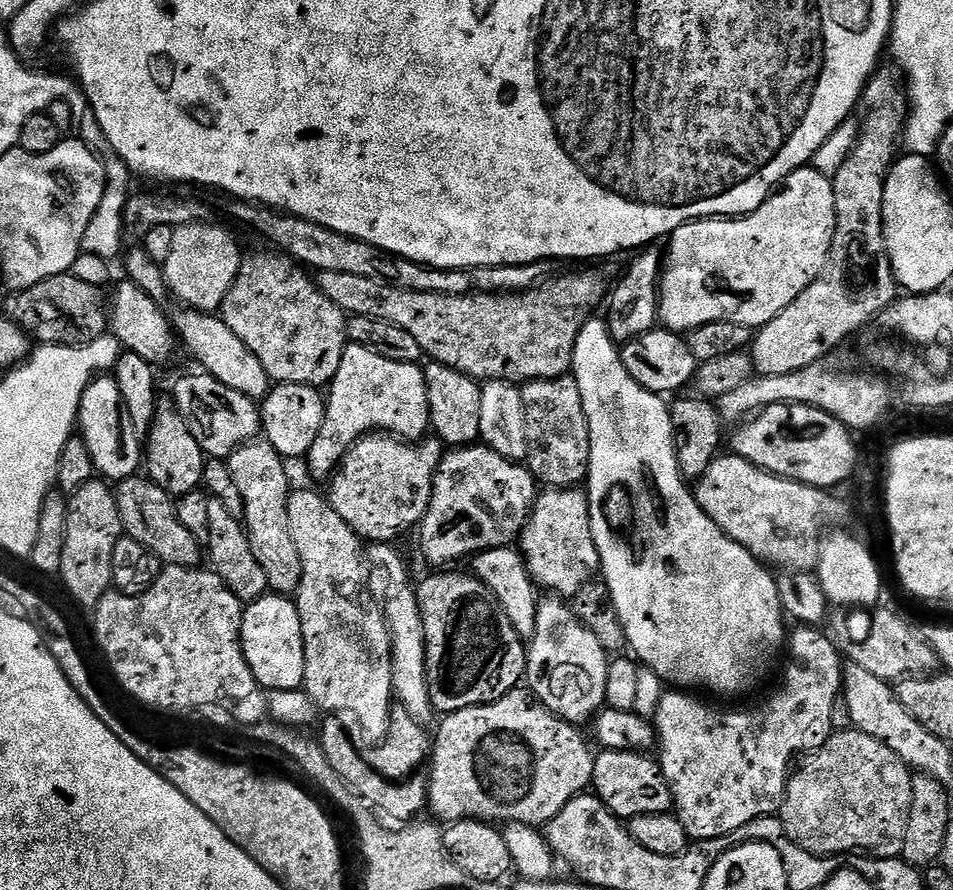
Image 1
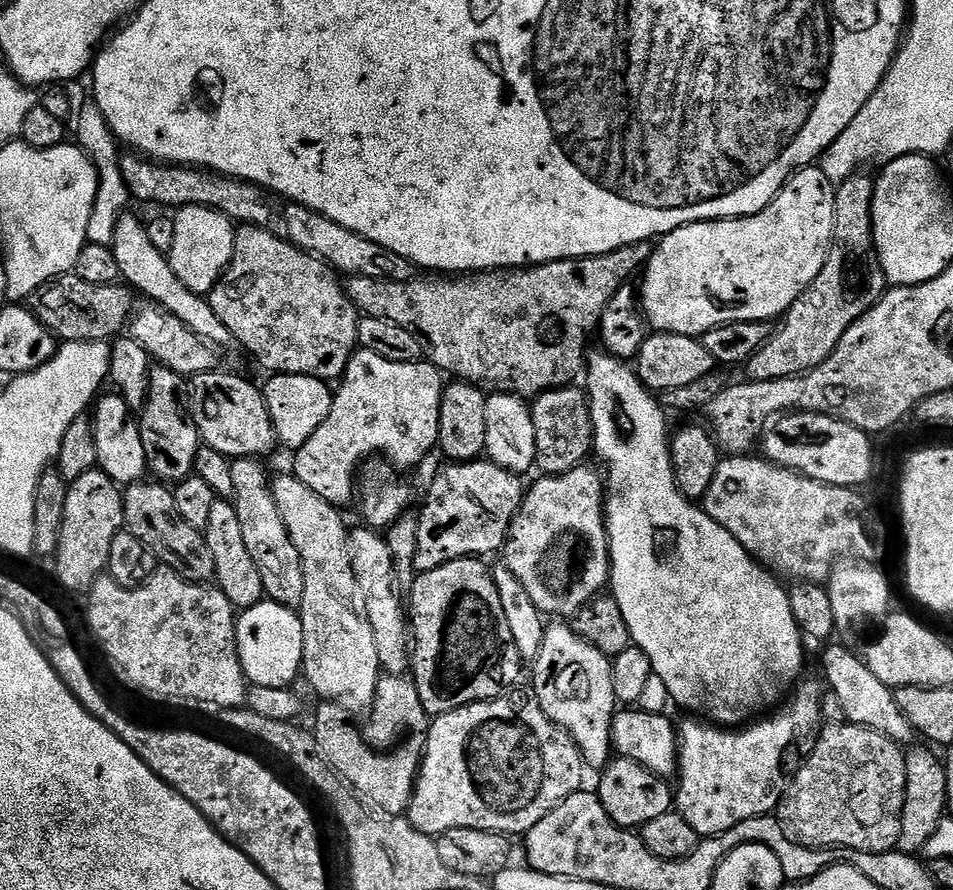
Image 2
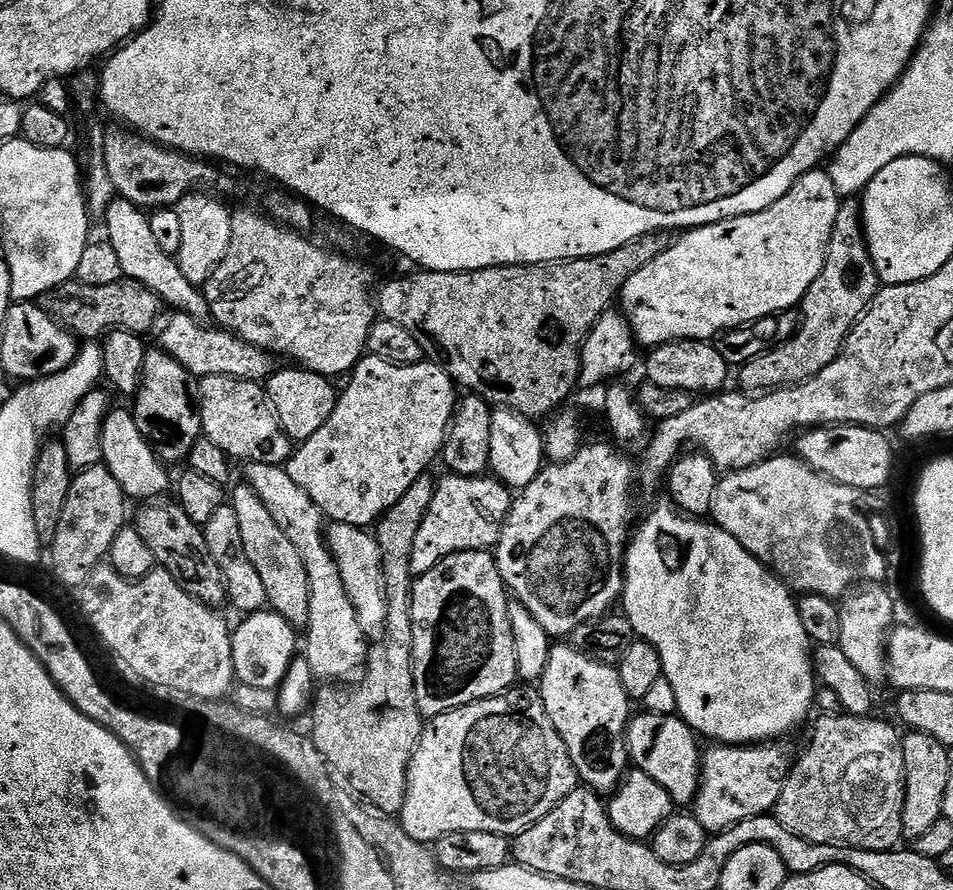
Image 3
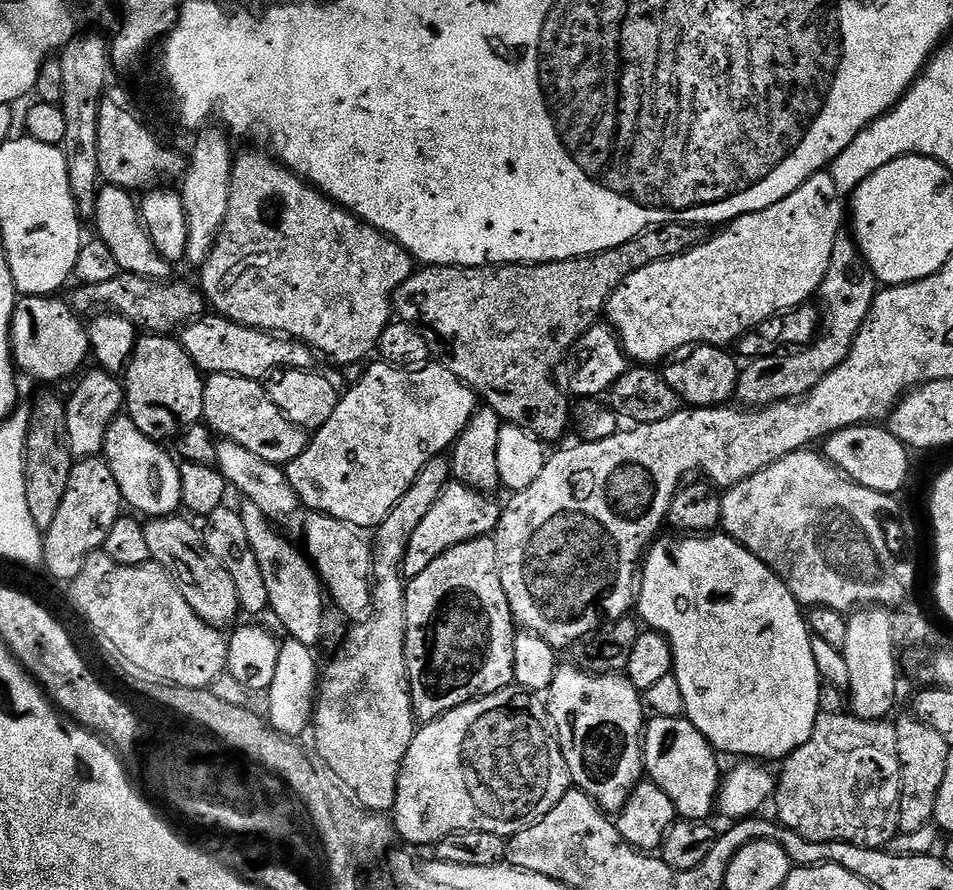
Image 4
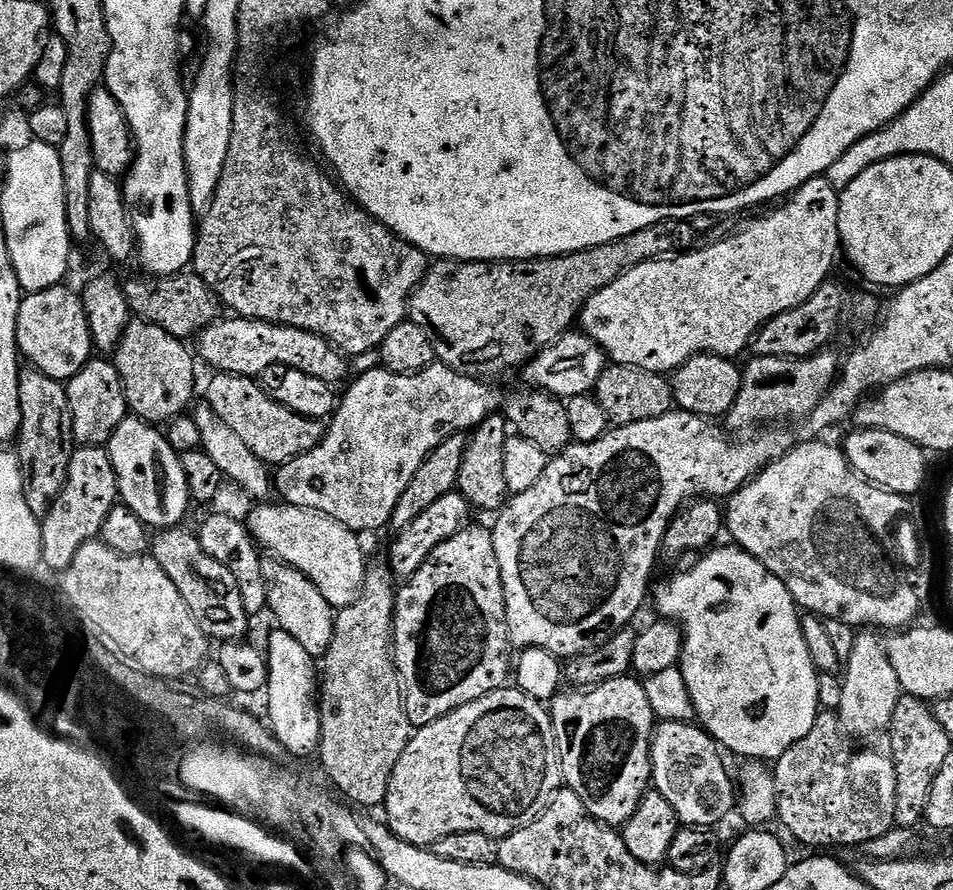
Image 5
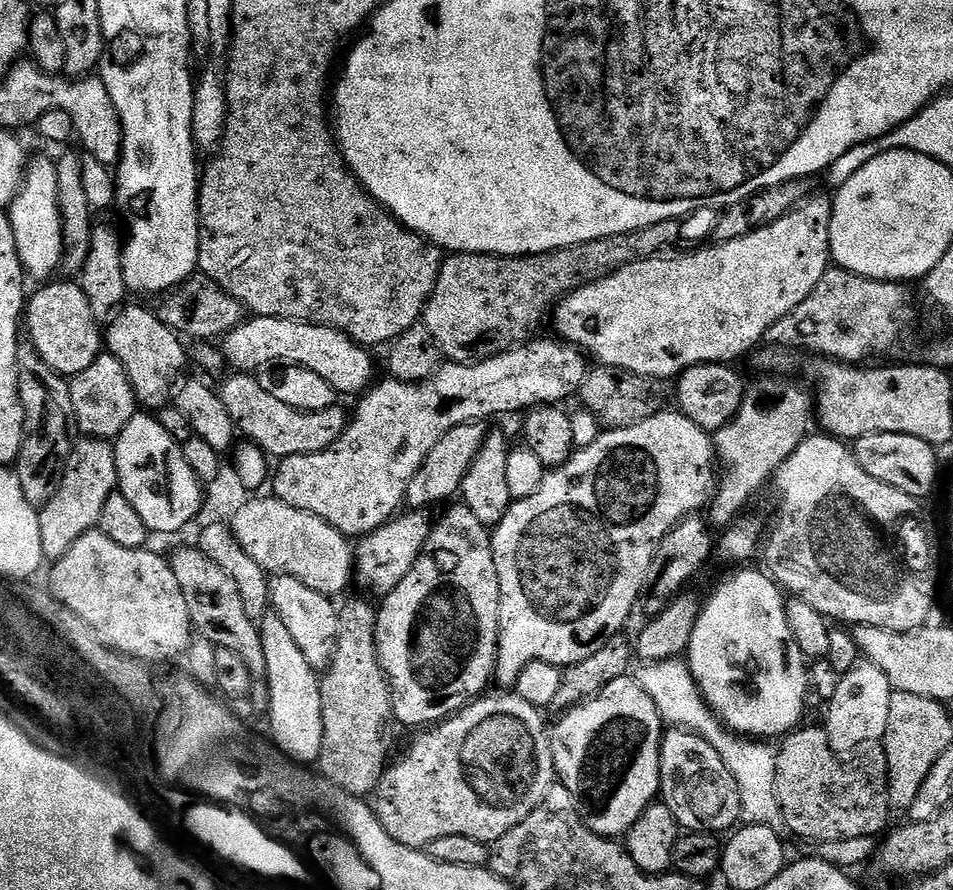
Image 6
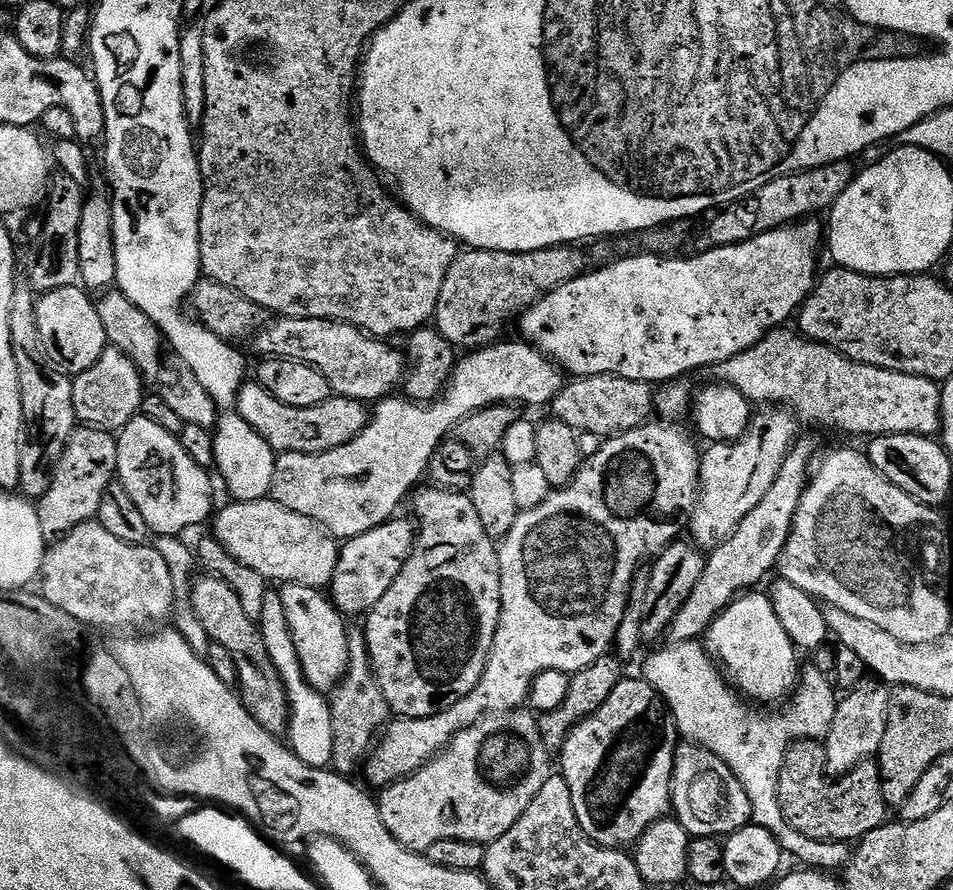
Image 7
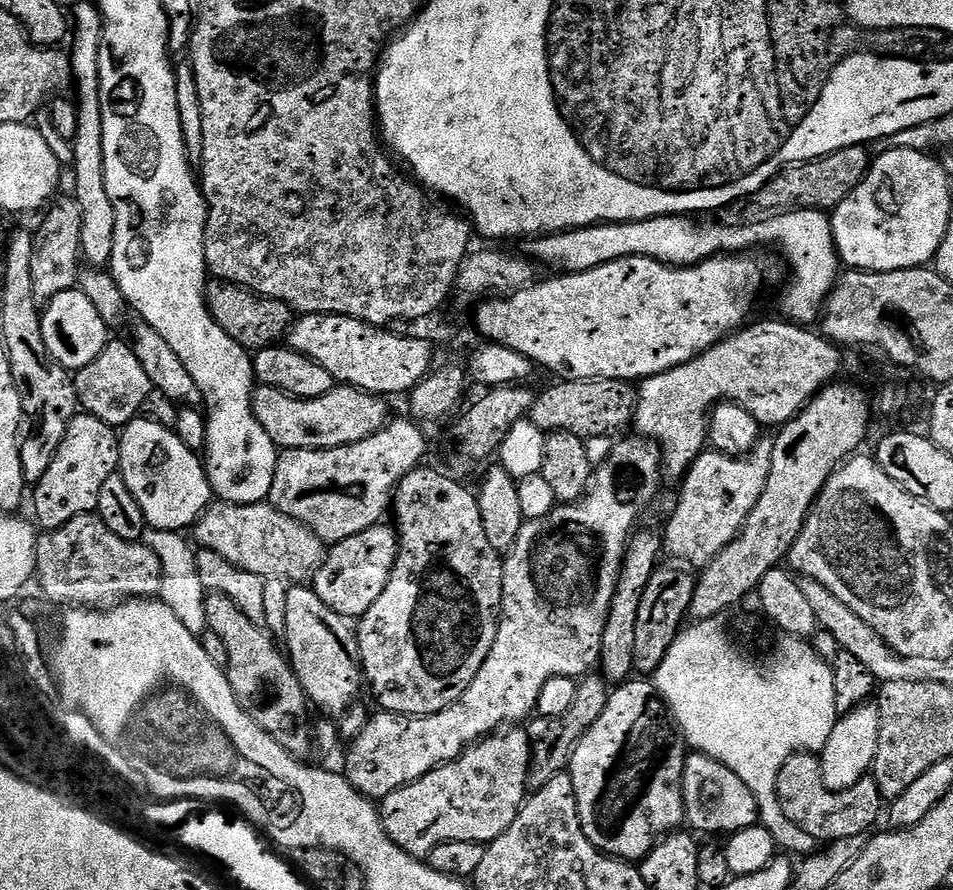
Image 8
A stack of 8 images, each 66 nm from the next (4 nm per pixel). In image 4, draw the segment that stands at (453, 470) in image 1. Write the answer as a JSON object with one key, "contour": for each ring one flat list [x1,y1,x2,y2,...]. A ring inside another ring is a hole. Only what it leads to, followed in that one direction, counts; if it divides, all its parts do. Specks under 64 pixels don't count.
{"contour":[[455,482,449,483,448,487,440,493,438,502,430,506,430,514,418,522,418,530,414,530,414,538,410,538,410,546,406,550,404,559,404,579,405,581,418,578,434,558,446,554,454,546,462,542,477,540,479,536,492,536,495,533,500,514,501,505,495,504,495,499,489,498,483,492,475,492,465,484]]}

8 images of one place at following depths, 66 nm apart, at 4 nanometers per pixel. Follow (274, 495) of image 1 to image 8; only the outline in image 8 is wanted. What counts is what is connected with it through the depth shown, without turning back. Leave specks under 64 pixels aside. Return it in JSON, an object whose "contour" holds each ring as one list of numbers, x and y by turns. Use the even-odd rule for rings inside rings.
{"contour":[[310,586,289,587,286,594,286,655,296,672,311,707,328,718,339,718,357,703,360,687,365,687,364,669,360,666,360,647,353,625,345,617,334,614]]}

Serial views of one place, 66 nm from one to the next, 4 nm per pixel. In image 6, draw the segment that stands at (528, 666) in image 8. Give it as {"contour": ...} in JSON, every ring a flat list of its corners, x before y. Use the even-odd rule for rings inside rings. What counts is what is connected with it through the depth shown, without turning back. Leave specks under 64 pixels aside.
{"contour":[[661,410,656,416,647,418,638,425,601,431,598,442,594,442,594,446,586,446,573,451,572,457,562,467,551,469,538,486,536,493,513,502,506,518,502,518,502,522,495,525,491,533,494,566,498,570,498,586,500,587,500,609,498,610,500,637,496,655,495,683,497,685,500,683,504,687,501,689,504,690,515,689,522,670,535,660,553,664,561,670,569,668,571,664,586,662,586,658,598,654,598,650,602,650,602,646,606,646,610,638,621,635,625,631,624,627,627,626,628,619,632,616,632,607,635,604,637,607,641,603,642,593,654,572,656,552,660,549,660,544,666,538,666,534,685,516,707,509,712,503,717,487,718,457,713,437,705,432,702,426,690,422,690,418,686,418,683,412]]}

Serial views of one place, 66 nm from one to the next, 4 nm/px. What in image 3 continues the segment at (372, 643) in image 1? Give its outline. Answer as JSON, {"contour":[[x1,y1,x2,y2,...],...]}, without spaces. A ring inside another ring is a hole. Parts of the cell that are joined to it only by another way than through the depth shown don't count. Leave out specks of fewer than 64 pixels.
{"contour":[[249,463,247,467,247,484,255,490,258,498,262,498,262,502,266,502,266,508,273,515,274,522,278,522,278,526,282,526,282,531,285,532,286,538,290,538,290,542,294,542,294,547,298,549,298,554,302,554,302,562,306,566,306,578,310,578,310,618,306,629,308,641,305,644,303,641,302,656,308,660,310,670,313,671,314,676,321,681,322,679,324,679,324,682,347,681,344,680,347,676,354,675,353,677,355,677,365,667,370,644,364,635,362,626,358,622,358,614,346,594,346,586,342,582,342,574,338,570,336,561,332,559,332,550,328,547,326,539,326,517,324,511,316,505,314,498,310,498,310,494,306,494,306,490,302,490,302,486,298,486,298,482,294,482,294,478,290,478,287,467,278,464,254,463]]}

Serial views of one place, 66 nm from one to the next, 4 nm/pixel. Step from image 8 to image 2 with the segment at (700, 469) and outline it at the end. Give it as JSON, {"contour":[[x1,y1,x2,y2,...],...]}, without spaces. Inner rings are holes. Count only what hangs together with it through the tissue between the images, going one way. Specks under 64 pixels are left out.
{"contour":[[868,174,854,175,837,187,836,201,834,202,834,234,832,235,832,245,828,251,828,257,826,258,826,266,822,266,818,278,814,278,814,282,810,282,808,289,804,291,790,307,788,307,787,312,785,312,782,317,782,323,784,323,784,325,782,325,781,328,777,327,772,335,769,336,768,341,766,341,762,347,746,361,746,369,748,368,747,379,749,381,777,380,778,378,786,378,787,376,803,376,804,373,814,370,819,364,826,362,826,358,830,358,830,354,838,346,842,334,846,334,846,330,850,330,850,326,854,322,858,322,858,318,862,318,862,314,866,314,870,308,874,307,874,305,880,301,881,296,884,295,886,291,884,271,882,270,880,259,876,253,876,243,872,237,872,199,874,198,874,180,871,175,869,177,864,175]]}

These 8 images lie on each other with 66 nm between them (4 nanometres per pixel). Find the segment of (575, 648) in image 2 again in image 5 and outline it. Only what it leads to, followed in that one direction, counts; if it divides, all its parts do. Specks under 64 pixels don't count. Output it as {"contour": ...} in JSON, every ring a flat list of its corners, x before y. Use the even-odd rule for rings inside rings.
{"contour":[[635,675,619,676,587,690,564,690,551,701,552,729,560,755,563,783,586,806,588,815,599,824,619,829,638,810,640,799,650,790,652,782,652,733,658,718,652,713,643,683]]}

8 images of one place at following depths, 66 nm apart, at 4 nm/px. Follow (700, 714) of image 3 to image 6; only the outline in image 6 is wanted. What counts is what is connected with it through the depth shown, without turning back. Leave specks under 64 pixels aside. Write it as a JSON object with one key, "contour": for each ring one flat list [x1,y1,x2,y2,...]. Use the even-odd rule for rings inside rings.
{"contour":[[744,566,739,570,732,570,729,576,724,576,716,584,716,589,708,596,708,601,703,601,700,609,700,616,696,620,696,625,690,638,690,646,686,653,686,663,691,670,692,676,696,679,696,685,700,688,700,693,704,696,713,712,720,717,721,721,731,731,745,738,772,738,768,736,777,736,783,738,789,732,796,731,801,727,804,716,804,703,808,700,808,667,809,661,802,654,798,642,794,642,794,634,790,634,790,622,786,618,786,596,779,584,768,575,767,571,760,570,755,572,752,566]]}

